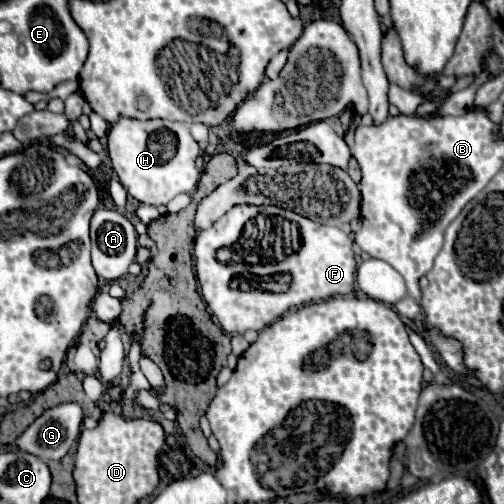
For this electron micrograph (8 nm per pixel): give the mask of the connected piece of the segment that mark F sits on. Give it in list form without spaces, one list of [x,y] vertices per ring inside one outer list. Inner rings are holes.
[[[251,204],[233,206],[211,228],[197,232],[193,240],[193,258],[195,258],[195,274],[201,286],[201,296],[211,308],[219,326],[231,336],[245,334],[247,330],[261,330],[273,324],[289,310],[301,308],[311,302],[327,300],[331,296],[345,296],[355,290],[357,262],[351,238],[335,226],[317,224],[309,218],[303,218],[291,210],[283,210],[277,206],[251,206]],[[267,218],[271,220],[269,228],[265,226]],[[223,246],[235,250],[231,264],[221,264],[215,258],[215,252]]]

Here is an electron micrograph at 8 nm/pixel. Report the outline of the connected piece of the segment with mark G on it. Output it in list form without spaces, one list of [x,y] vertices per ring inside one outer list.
[[[75,402],[49,408],[23,430],[15,444],[43,460],[61,460],[79,438],[81,422],[83,408]]]

